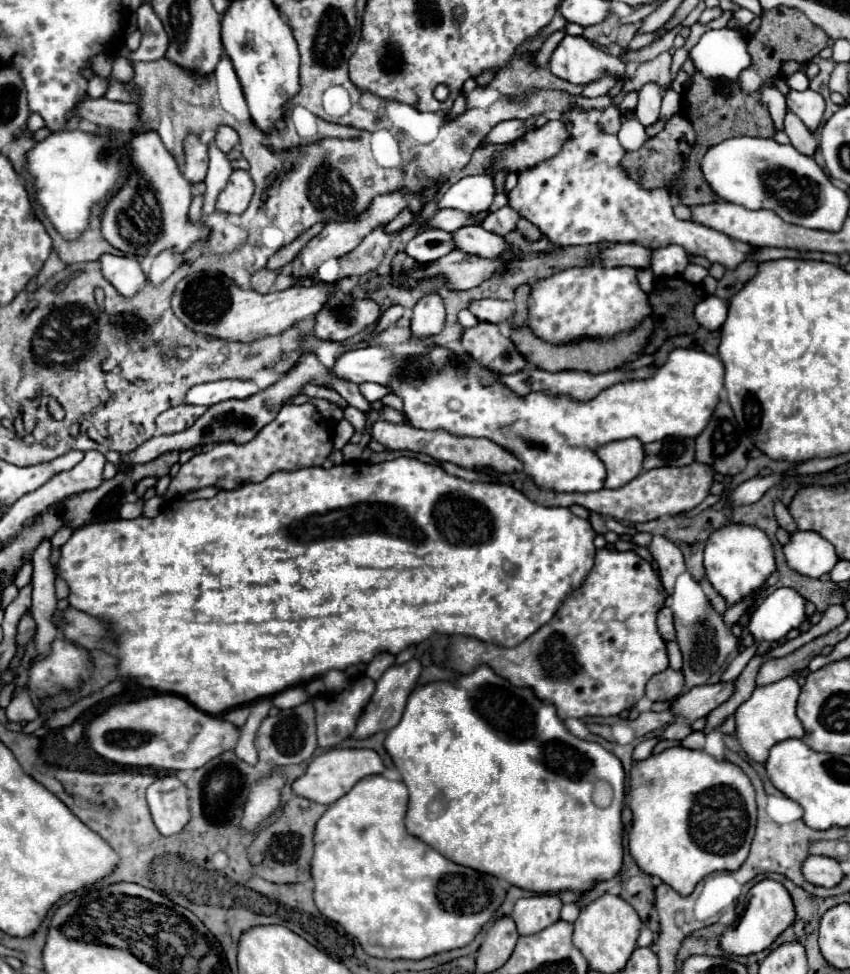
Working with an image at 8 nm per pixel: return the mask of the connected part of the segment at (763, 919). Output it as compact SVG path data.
M763 879L763 881L755 883L749 893L751 893L751 899L749 899L747 911L741 917L741 921L735 927L729 927L729 929L725 929L721 933L719 947L725 953L731 953L731 955L751 955L751 953L759 953L759 951L767 949L775 941L775 937L783 929L787 929L793 923L793 919L795 919L793 899L791 899L791 895L787 893L787 889L779 881Z

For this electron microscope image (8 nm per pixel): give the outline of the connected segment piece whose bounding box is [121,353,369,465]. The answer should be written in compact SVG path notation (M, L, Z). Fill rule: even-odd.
M307 353L301 363L291 369L283 379L279 379L277 383L269 385L267 389L263 389L261 393L255 393L253 397L247 397L247 399L229 399L229 401L221 401L217 405L211 405L207 409L205 415L201 415L193 427L189 427L187 431L181 431L181 433L173 433L173 435L155 435L151 437L149 441L145 441L145 445L139 445L133 453L125 453L121 455L123 463L125 465L133 465L133 463L147 463L147 461L153 461L157 459L159 455L167 453L167 451L185 451L185 449L195 449L195 447L203 447L207 443L221 443L221 441L235 441L235 443L247 443L251 441L267 423L271 423L279 409L285 405L285 401L293 395L299 395L299 389L305 385L305 383L315 383L315 385L325 385L325 387L331 387L335 389L343 399L347 399L347 403L351 407L357 407L359 411L369 411L369 403L367 399L359 393L359 387L353 385L353 383L347 383L347 381L341 381L341 379L335 379L329 375L327 367L321 365L321 361L317 359L315 353Z

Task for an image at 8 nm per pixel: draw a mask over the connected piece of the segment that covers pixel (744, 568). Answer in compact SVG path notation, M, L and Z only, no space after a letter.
M727 525L715 531L705 547L705 571L709 583L727 599L729 605L735 605L753 591L759 591L765 579L775 571L773 545L769 537L751 525Z

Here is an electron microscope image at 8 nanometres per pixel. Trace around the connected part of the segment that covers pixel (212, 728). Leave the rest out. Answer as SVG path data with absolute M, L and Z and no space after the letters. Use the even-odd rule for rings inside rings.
M153 695L141 701L107 707L87 725L89 745L101 757L119 765L155 769L199 769L223 751L235 747L239 729L229 721L199 711L179 695Z

